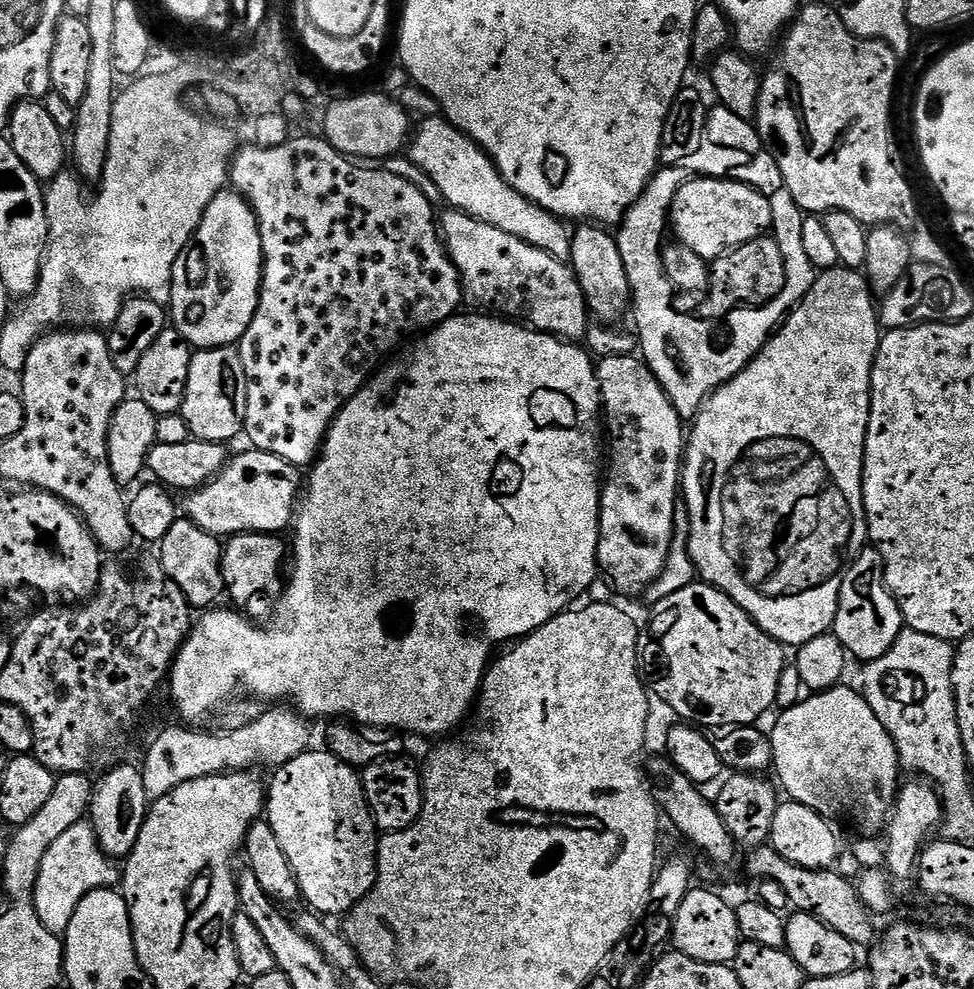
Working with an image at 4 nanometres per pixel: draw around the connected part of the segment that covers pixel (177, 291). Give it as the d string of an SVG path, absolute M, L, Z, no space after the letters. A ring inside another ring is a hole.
M225 188L207 204L195 234L174 264L174 274L171 276L171 302L168 306L170 320L176 332L182 334L193 349L201 351L231 347L239 343L257 312L263 264L260 226L251 203L239 192Z

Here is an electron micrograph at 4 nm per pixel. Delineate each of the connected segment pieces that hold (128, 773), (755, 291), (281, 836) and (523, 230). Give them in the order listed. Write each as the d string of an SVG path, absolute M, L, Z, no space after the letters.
M121 762L107 769L101 776L103 777L97 779L93 785L92 804L88 816L99 840L100 849L112 859L122 860L134 848L148 815L150 801L139 765Z
M763 236L731 250L709 265L709 294L696 313L702 318L728 316L738 307L760 307L781 293L785 285L785 259L775 237Z
M309 750L298 754L290 762L271 773L272 784L266 788L266 819L274 826L274 835L286 854L286 862L298 878L303 903L308 903L313 913L321 917L343 917L376 884L376 850L378 829L372 812L368 809L368 799L364 796L364 781L355 767L342 762L327 750Z
M435 115L426 119L418 130L415 129L410 142L410 148L412 146L410 158L420 169L424 169L430 174L434 184L440 190L441 199L444 202L447 201L449 207L470 214L471 217L478 218L479 221L486 222L487 225L497 226L498 230L503 230L506 234L514 234L515 237L522 238L524 242L538 246L539 249L546 251L558 261L569 263L572 258L572 242L571 233L569 229L565 228L567 225L545 208L538 207L536 203L532 203L529 199L518 194L502 178L490 156L485 154L470 137L459 131L444 117Z

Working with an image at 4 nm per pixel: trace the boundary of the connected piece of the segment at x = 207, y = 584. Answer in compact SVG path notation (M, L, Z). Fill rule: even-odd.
M177 518L158 544L160 549L159 567L176 583L178 590L186 594L189 604L196 610L208 610L224 592L220 554L222 544L217 537L198 527L187 518Z

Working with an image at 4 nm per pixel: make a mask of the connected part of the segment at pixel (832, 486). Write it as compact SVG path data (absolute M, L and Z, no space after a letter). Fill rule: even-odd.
M837 266L821 271L816 277L814 286L804 296L804 299L788 313L783 321L782 327L764 343L764 348L747 364L733 375L730 382L726 382L721 388L716 389L711 396L705 400L700 408L700 413L696 419L691 421L690 431L686 436L686 447L684 459L682 461L682 507L690 518L690 538L688 539L688 553L694 562L699 579L705 584L713 584L715 588L720 588L745 612L749 618L756 623L766 634L770 634L780 644L785 646L801 646L811 639L818 638L819 635L827 633L835 625L836 611L838 610L838 598L842 590L844 576L848 573L848 567L852 565L857 554L869 543L868 539L868 519L864 517L864 447L866 446L866 434L868 433L868 423L870 422L870 410L872 409L872 367L876 361L876 351L880 345L882 335L882 325L878 315L878 304L874 299L874 293L865 277L859 271L843 266Z

